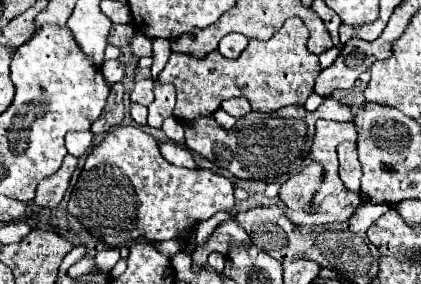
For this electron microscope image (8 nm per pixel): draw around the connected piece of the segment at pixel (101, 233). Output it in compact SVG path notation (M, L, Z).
M117 126L101 140L97 148L93 148L67 202L69 214L83 222L89 234L101 240L107 248L121 248L123 244L129 246L131 242L139 242L139 238L147 242L179 240L185 230L195 228L195 224L211 218L219 210L231 212L233 206L233 184L225 176L209 168L181 168L167 162L161 156L157 140L137 126Z

